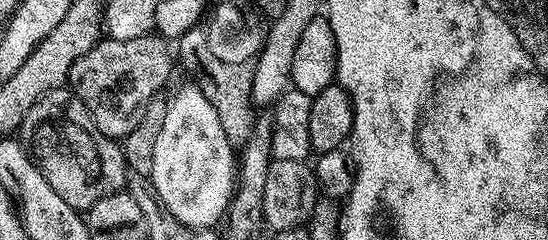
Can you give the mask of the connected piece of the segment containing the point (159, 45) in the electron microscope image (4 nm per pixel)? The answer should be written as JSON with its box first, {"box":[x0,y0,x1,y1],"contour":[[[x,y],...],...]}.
{"box":[70,33,171,141],"contour":[[[152,33],[133,37],[129,41],[117,41],[116,39],[100,38],[98,45],[89,49],[85,57],[81,57],[73,65],[70,86],[73,88],[79,100],[89,109],[97,129],[101,129],[103,135],[108,135],[110,139],[121,141],[145,117],[145,109],[160,94],[159,91],[167,83],[167,78],[171,75],[171,55],[167,52],[168,44],[164,42],[158,34]]]}

